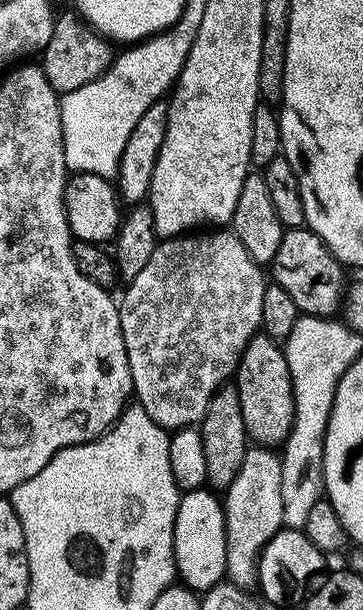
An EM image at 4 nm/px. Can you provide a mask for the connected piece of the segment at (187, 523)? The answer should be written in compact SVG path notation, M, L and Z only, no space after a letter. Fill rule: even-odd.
M208 487L190 488L184 493L175 514L173 531L173 557L180 583L204 594L209 588L226 579L227 530L225 505L222 497Z

